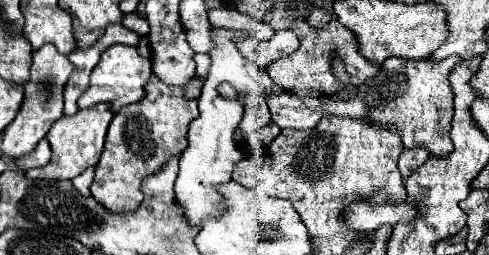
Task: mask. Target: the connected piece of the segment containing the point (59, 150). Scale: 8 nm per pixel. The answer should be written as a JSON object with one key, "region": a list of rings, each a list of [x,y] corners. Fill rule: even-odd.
{"region":[[[99,103],[91,109],[81,109],[71,117],[61,117],[53,123],[51,131],[47,133],[47,141],[53,149],[53,157],[46,166],[40,169],[30,169],[26,172],[29,179],[45,179],[45,181],[63,181],[73,179],[75,175],[83,173],[85,169],[93,167],[99,161],[99,155],[103,153],[103,143],[107,135],[107,127],[113,119],[113,113],[105,103]]]}

